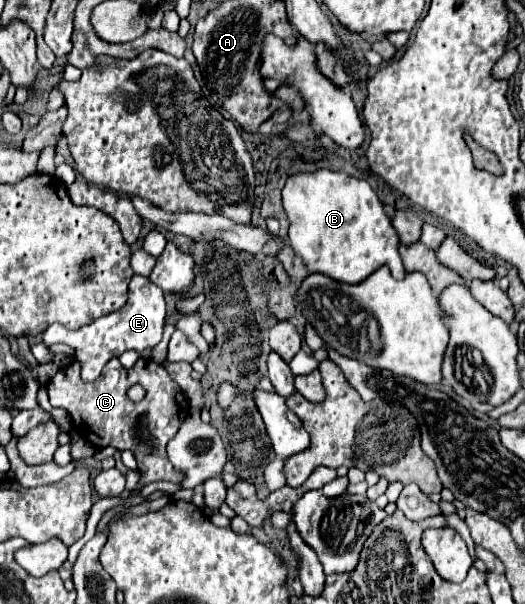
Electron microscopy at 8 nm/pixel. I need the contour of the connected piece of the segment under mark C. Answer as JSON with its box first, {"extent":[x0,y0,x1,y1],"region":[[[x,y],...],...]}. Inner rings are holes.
{"extent":[47,358,189,498],"region":[[[113,358],[105,366],[101,378],[97,378],[95,382],[83,382],[79,372],[79,362],[73,362],[71,366],[61,368],[55,378],[51,378],[51,382],[47,384],[51,406],[69,412],[71,422],[77,428],[75,432],[87,442],[91,442],[95,448],[111,446],[119,452],[131,450],[135,454],[141,480],[129,496],[135,498],[143,486],[157,480],[181,484],[181,478],[185,476],[173,468],[165,448],[167,442],[177,434],[183,420],[189,416],[189,404],[183,396],[183,390],[167,374],[167,370],[151,358],[139,358],[137,364],[131,370],[127,370],[117,358]],[[135,384],[141,384],[145,388],[145,398],[141,402],[133,402],[127,396],[127,390]]]}

